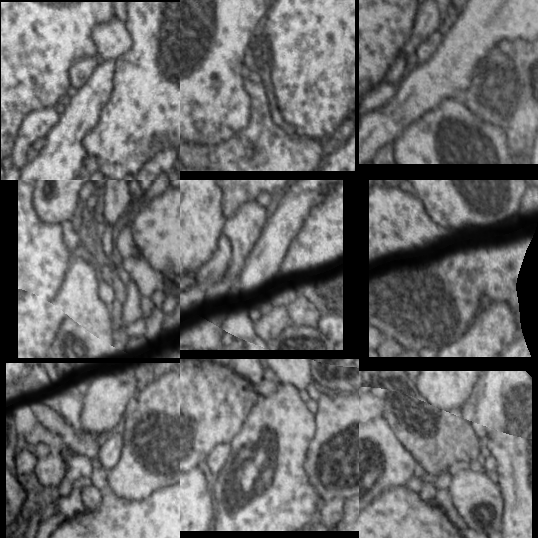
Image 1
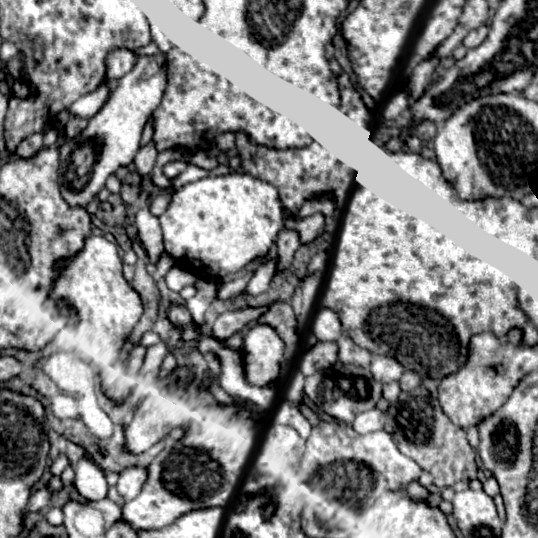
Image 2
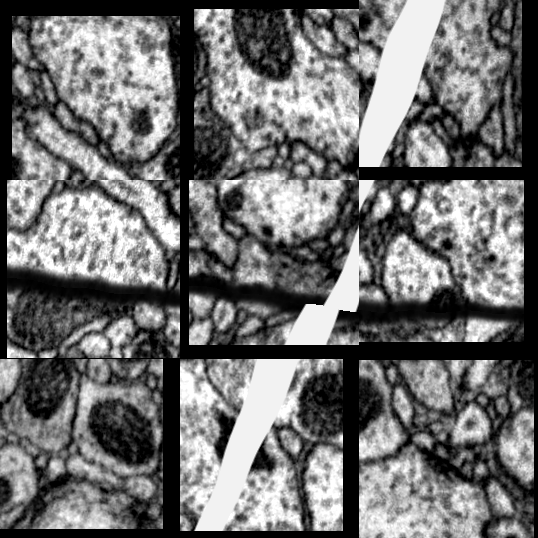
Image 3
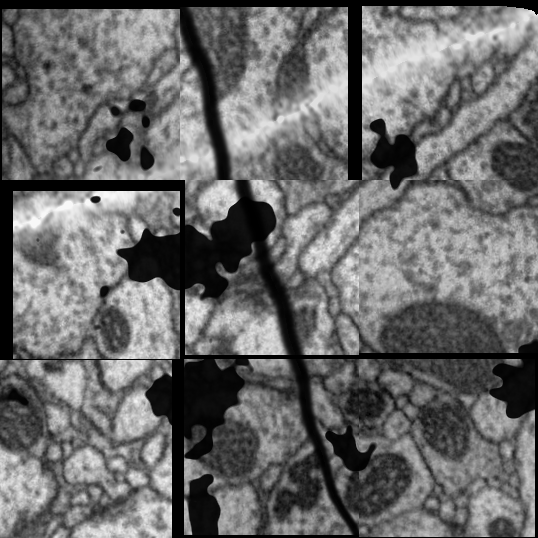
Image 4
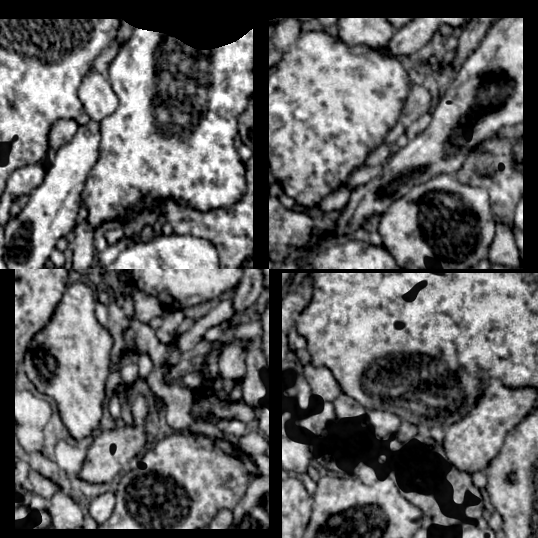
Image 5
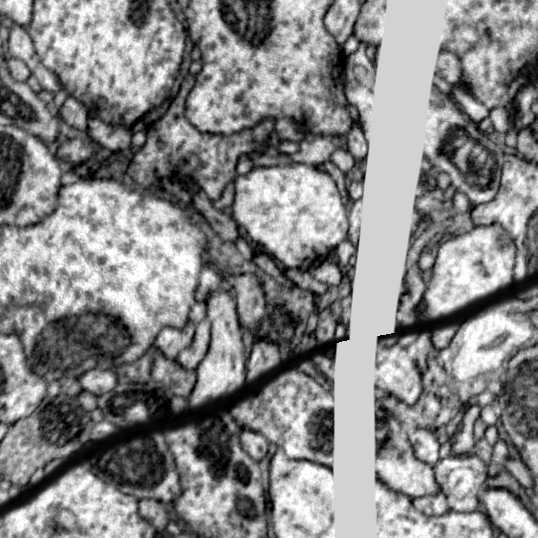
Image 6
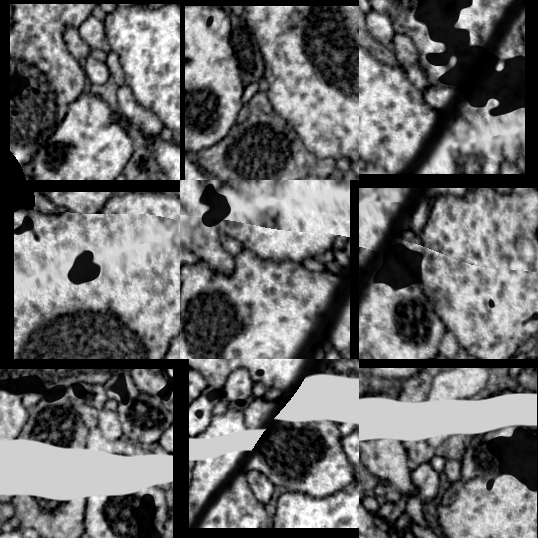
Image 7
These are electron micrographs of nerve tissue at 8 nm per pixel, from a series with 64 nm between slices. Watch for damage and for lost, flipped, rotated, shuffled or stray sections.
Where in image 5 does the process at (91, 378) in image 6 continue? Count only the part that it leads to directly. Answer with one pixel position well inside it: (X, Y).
(383, 423)

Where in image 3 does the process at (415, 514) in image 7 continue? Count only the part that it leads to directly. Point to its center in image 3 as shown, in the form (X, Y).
(480, 473)

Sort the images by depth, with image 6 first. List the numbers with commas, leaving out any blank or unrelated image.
6, 2, 5, 1, 4, 3, 7

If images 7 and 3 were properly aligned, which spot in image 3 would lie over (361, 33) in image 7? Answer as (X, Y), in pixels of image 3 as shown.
(303, 22)

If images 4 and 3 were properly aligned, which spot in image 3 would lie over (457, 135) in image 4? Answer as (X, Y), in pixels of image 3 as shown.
(56, 137)

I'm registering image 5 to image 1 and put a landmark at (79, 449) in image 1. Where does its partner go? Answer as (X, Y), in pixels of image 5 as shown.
(75, 503)

